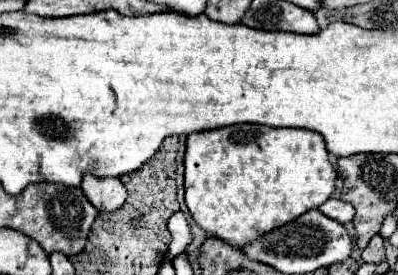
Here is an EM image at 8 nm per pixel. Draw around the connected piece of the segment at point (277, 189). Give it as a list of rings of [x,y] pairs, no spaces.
[[[236,124],[187,136],[185,204],[205,232],[235,248],[319,208],[335,192],[335,180],[325,140],[311,130]]]

